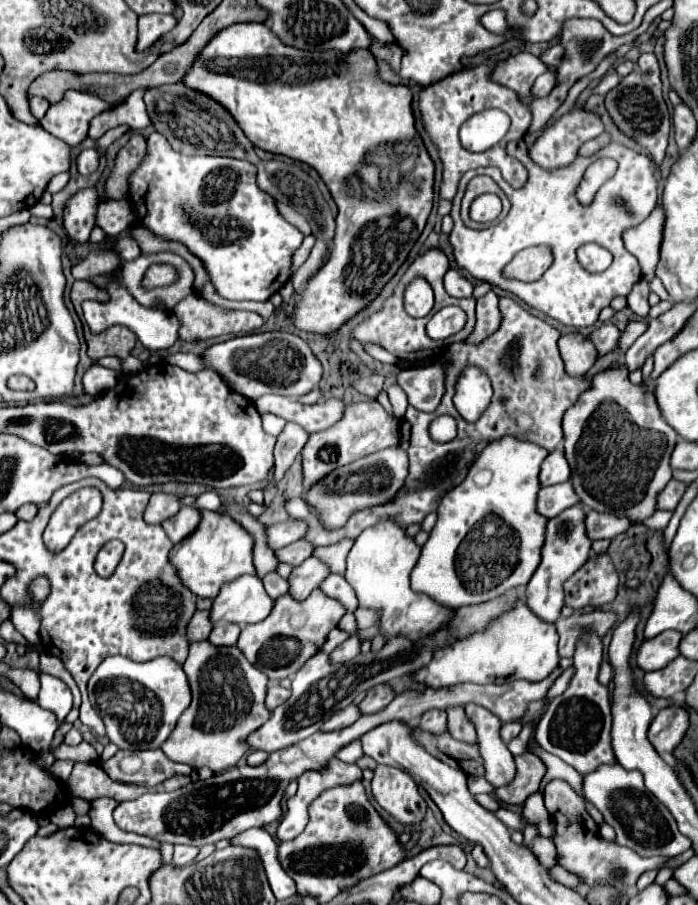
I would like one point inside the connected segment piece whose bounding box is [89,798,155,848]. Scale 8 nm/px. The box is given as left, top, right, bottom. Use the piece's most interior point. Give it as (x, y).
(101, 812)

